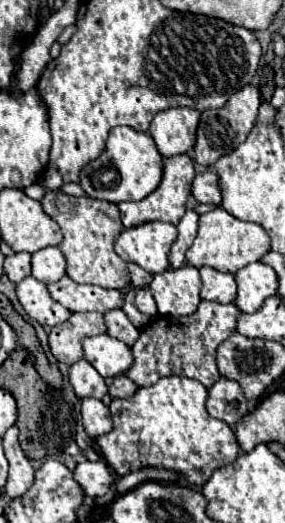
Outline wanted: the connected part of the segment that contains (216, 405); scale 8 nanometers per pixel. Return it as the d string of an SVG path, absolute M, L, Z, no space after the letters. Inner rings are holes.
M221 378L215 386L211 386L207 398L207 412L217 420L227 422L229 426L235 426L245 414L249 414L249 402L243 396L239 382Z

